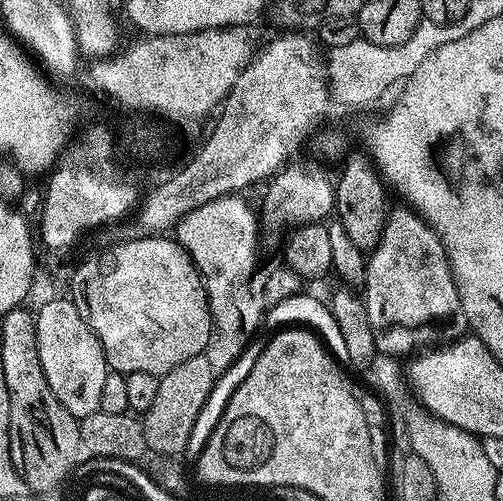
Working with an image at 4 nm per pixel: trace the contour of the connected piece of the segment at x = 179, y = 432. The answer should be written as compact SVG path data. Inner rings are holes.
M207 354L194 356L159 377L153 406L141 416L145 442L152 453L176 457L186 453L193 422L197 422L197 414L201 414L201 406L205 406L205 398L209 398L209 390L215 385L217 368L211 365L209 357Z

